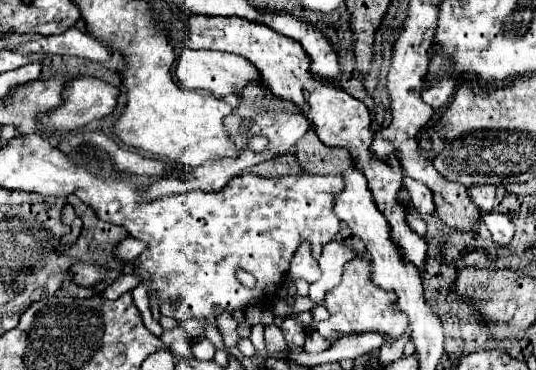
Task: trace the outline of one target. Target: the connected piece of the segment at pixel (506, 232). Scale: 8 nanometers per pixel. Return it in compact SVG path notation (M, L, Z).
M487 212L487 214L481 214L481 222L489 228L491 236L495 242L499 244L507 244L513 236L513 224L511 220L501 214L501 212Z

